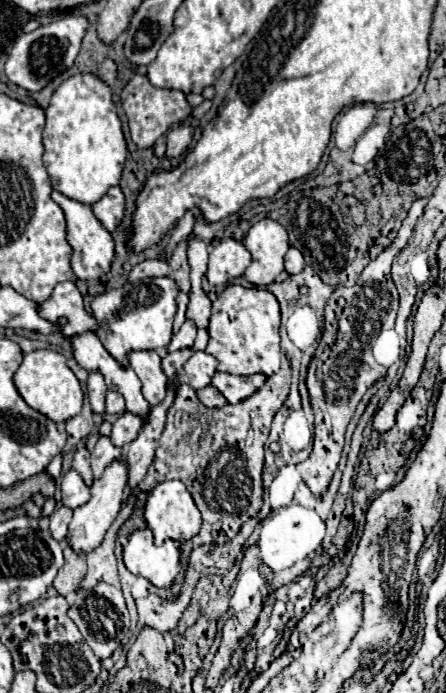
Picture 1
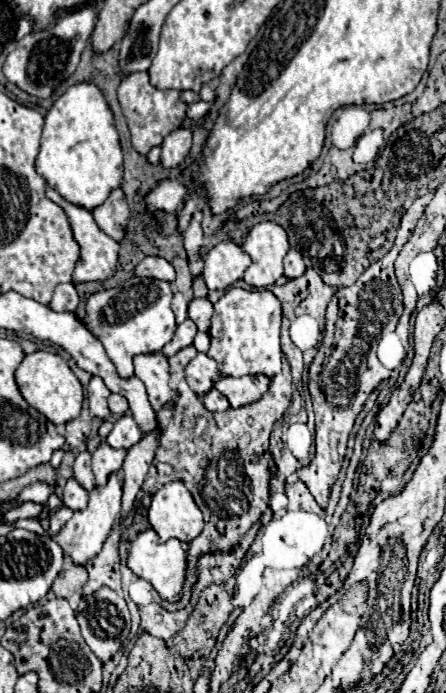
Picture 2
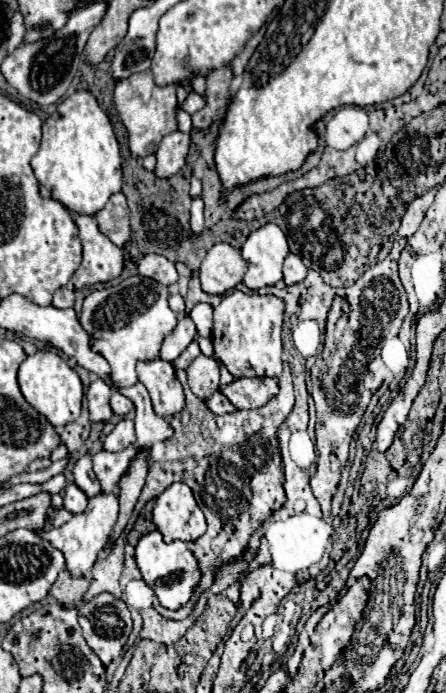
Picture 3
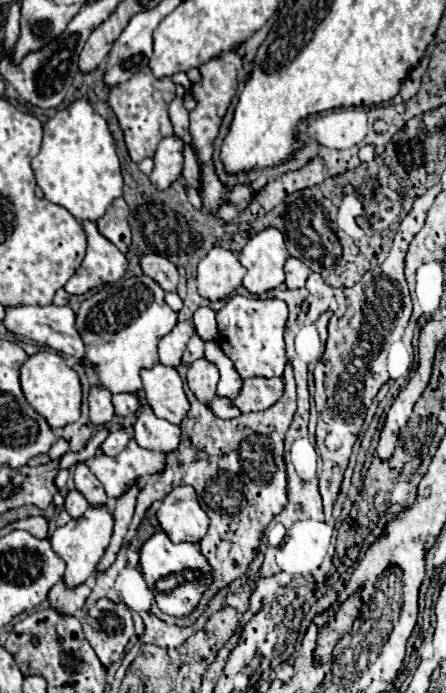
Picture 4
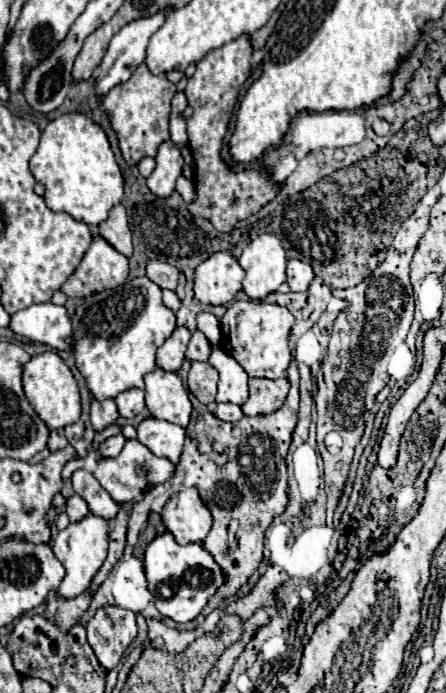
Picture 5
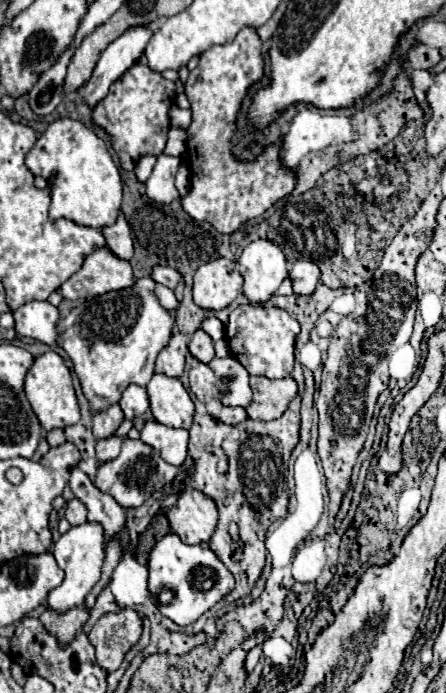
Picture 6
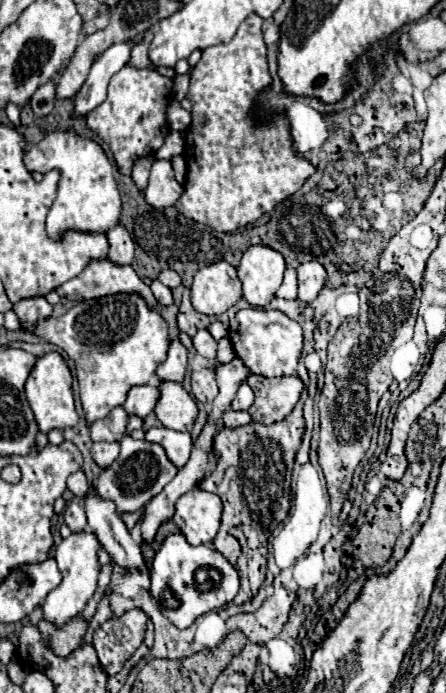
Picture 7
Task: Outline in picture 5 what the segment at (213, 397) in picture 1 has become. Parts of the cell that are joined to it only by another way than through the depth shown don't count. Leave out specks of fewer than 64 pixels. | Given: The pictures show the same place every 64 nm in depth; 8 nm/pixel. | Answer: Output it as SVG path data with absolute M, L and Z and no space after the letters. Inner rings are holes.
M220 402L220 404L216 404L216 412L214 412L220 420L226 420L226 422L236 422L236 420L240 420L244 414L242 414L242 410L240 410L240 406L236 406L236 404L230 404L230 402Z

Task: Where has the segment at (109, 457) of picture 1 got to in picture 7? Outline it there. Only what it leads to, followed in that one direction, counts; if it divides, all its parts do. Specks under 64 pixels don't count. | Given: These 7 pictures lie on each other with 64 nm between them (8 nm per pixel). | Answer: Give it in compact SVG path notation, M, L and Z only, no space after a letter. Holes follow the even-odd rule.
M124 436L120 440L120 446L120 456L100 472L96 492L102 498L116 502L118 512L136 512L146 506L176 476L178 468L166 458L164 450L158 444Z

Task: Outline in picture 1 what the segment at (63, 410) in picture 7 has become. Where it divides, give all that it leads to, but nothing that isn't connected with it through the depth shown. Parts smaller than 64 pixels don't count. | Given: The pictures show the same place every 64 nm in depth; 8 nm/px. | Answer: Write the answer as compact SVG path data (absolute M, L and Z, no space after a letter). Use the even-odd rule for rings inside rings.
M34 350L30 354L24 354L24 362L20 364L18 372L14 374L14 384L16 384L20 396L24 398L24 402L30 408L34 408L40 414L48 416L56 424L66 422L66 420L78 416L80 410L82 410L84 394L82 394L80 382L74 376L74 372L68 368L66 358L60 352L54 352L54 350Z

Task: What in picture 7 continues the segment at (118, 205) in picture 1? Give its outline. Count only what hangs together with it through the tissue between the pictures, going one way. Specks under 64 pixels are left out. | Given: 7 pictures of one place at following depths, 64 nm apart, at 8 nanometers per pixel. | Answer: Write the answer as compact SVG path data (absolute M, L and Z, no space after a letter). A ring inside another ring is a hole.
M116 224L114 228L110 228L106 232L106 238L110 244L108 258L116 264L130 264L134 258L134 242L132 242L128 230L122 224Z

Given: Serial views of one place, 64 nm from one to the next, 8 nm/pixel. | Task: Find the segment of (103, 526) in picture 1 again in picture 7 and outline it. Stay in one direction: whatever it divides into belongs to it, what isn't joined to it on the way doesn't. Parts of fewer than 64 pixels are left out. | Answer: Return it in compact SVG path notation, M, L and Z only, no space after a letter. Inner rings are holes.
M80 530L80 532L72 532L68 538L64 538L56 550L54 550L54 560L58 562L58 568L64 576L64 580L60 582L60 586L56 590L52 590L48 596L46 596L46 602L44 602L44 618L56 626L64 626L70 618L78 616L88 598L94 594L96 590L96 584L98 584L98 572L100 572L100 562L98 562L98 550L100 550L100 542L96 540L96 534L94 532L86 532L86 530Z

